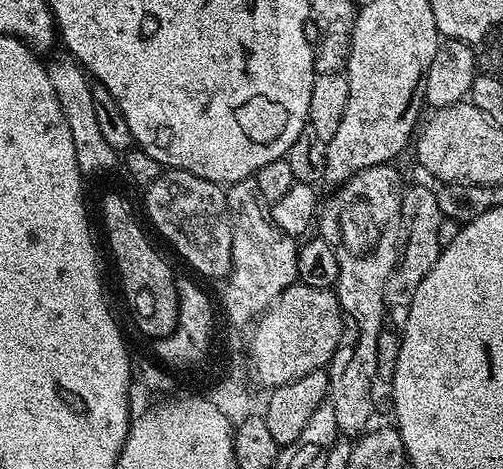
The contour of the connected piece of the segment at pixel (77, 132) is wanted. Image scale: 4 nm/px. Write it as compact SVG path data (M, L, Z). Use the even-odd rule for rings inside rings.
M65 49L53 52L47 64L49 80L56 92L56 99L60 103L61 112L72 132L72 141L76 150L77 167L81 169L83 176L90 177L98 173L104 173L118 165L118 153L112 149L108 141L101 136L101 130L97 125L96 113L93 112L92 83L87 72L78 63L74 55Z

